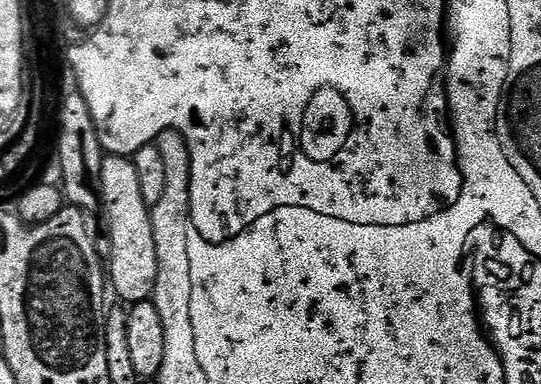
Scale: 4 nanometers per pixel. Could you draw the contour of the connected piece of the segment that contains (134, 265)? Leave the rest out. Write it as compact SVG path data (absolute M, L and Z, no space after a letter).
M120 154L103 157L100 188L100 218L106 221L106 234L110 237L109 285L126 304L145 302L153 295L158 279L158 253L154 243L154 225L150 219L152 208L144 200L140 175L133 161Z

